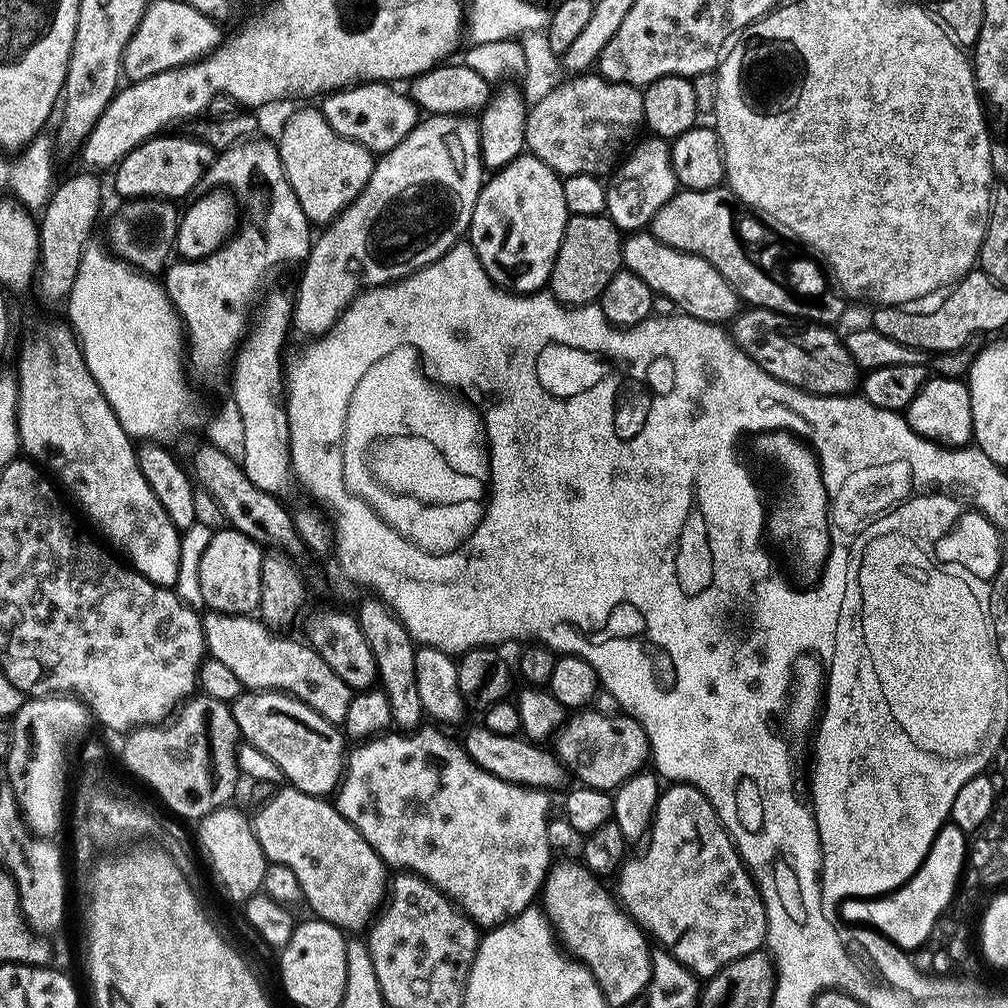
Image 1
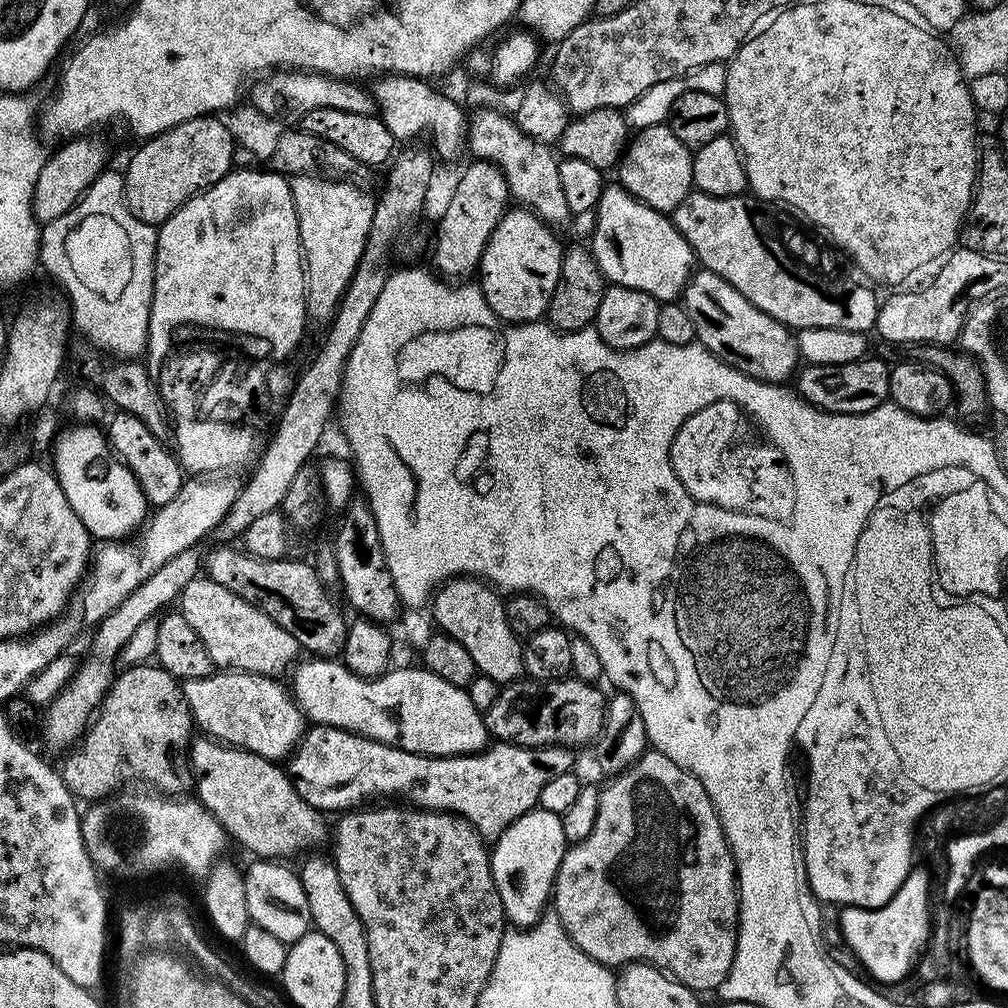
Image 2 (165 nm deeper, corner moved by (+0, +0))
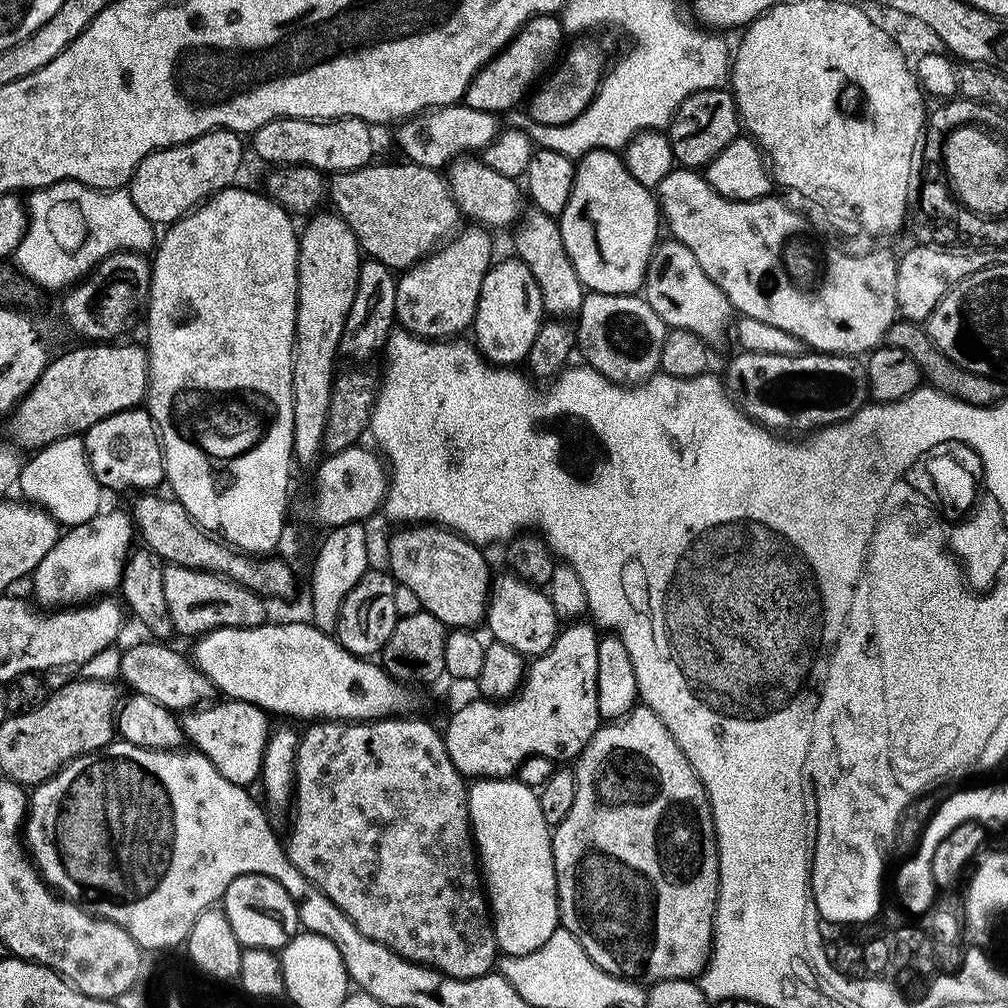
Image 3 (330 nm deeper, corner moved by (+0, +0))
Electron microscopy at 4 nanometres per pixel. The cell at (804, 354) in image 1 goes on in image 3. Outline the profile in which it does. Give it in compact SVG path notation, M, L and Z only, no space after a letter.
M667 243L659 245L659 255L661 252L664 257L661 258L660 265L658 260L654 271L646 280L648 305L669 328L690 330L698 334L698 338L704 340L705 344L715 346L724 336L728 319L729 324L733 319L732 303L726 298L726 294L722 294L720 287L705 274L702 266L698 266L698 258L694 258L694 254L690 254L684 244Z

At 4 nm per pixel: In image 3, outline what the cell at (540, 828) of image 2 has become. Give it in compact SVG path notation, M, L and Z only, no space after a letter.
M480 778L473 784L476 785L468 788L468 823L472 825L472 839L482 869L482 883L486 889L488 907L492 914L492 928L496 931L496 946L504 956L525 956L541 948L556 933L556 929L561 927L560 903L556 897L556 871L552 857L552 832L546 818L542 818L542 808L538 806L537 793L526 787L519 778Z

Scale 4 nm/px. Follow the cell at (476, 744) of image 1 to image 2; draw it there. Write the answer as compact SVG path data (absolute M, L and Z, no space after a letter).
M308 658L308 661L301 661L292 672L294 678L290 688L293 693L293 699L299 705L301 712L311 721L312 724L325 724L326 726L334 726L335 728L344 728L347 732L353 732L359 736L365 736L371 740L377 740L383 744L389 744L395 748L401 748L407 752L413 752L419 756L473 756L475 752L483 752L489 747L490 735L484 725L484 718L481 709L474 706L474 702L470 702L470 694L467 688L459 688L450 682L446 682L442 678L438 678L438 674L428 671L423 666L417 668L396 668L378 676L374 680L367 680L361 676L355 676L345 664L336 658Z

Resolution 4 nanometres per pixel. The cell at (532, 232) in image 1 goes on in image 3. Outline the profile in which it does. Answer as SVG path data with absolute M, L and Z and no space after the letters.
M511 258L493 263L482 280L481 294L477 302L474 331L476 330L475 347L481 356L490 364L497 366L516 366L516 363L527 361L530 354L530 346L534 346L534 338L538 338L540 326L545 319L542 294L538 290L538 282L534 282L534 274L530 272L530 266L526 266L519 258Z

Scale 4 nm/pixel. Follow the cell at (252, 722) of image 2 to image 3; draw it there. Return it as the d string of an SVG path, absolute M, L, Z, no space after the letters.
M149 643L136 644L133 648L123 649L119 679L125 680L132 687L131 691L135 695L150 698L164 708L192 710L203 705L209 699L207 696L214 692L211 681L187 659L184 661L174 649L167 648L169 646L167 643Z

